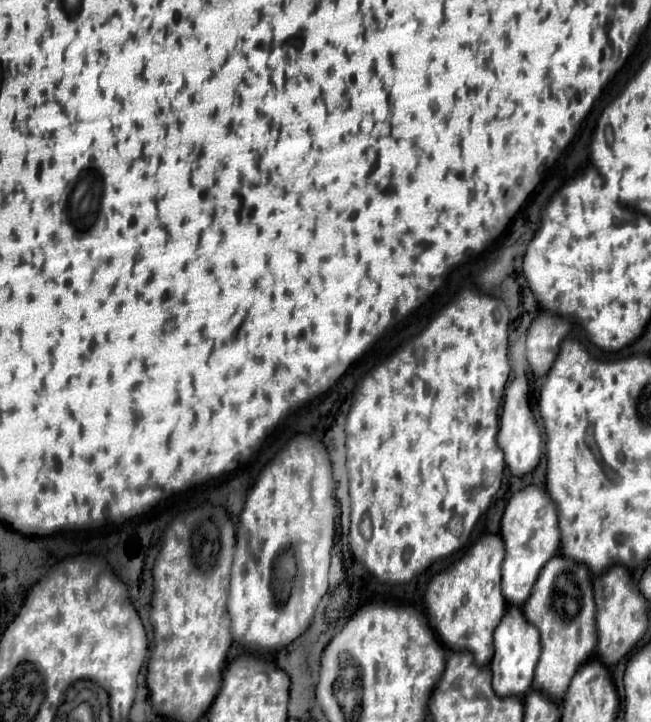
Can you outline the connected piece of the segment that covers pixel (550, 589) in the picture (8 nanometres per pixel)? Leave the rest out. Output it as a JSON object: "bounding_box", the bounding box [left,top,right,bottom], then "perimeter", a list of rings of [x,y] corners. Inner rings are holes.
{"bounding_box":[523,554,597,700],"perimeter":[[[555,554],[555,558],[543,566],[543,574],[539,574],[539,582],[535,582],[531,598],[523,606],[523,614],[527,622],[537,628],[541,638],[541,656],[535,668],[533,688],[559,700],[567,692],[577,666],[595,654],[597,628],[591,572],[583,564]]]}

